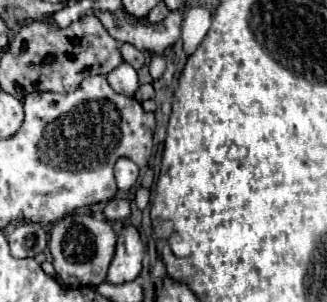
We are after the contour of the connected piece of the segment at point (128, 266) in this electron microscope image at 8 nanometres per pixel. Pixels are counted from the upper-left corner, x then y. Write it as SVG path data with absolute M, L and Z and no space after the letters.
M126 225L118 233L116 243L116 255L108 269L108 283L124 283L134 281L142 271L142 259L146 255L146 247L140 239L140 233L136 227Z

